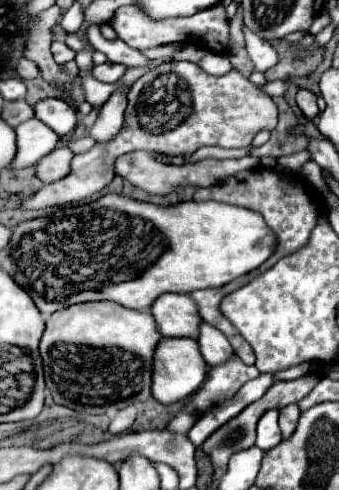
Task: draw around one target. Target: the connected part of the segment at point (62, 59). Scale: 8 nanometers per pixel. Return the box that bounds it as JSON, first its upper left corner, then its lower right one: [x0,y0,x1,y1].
[51,40,75,64]

